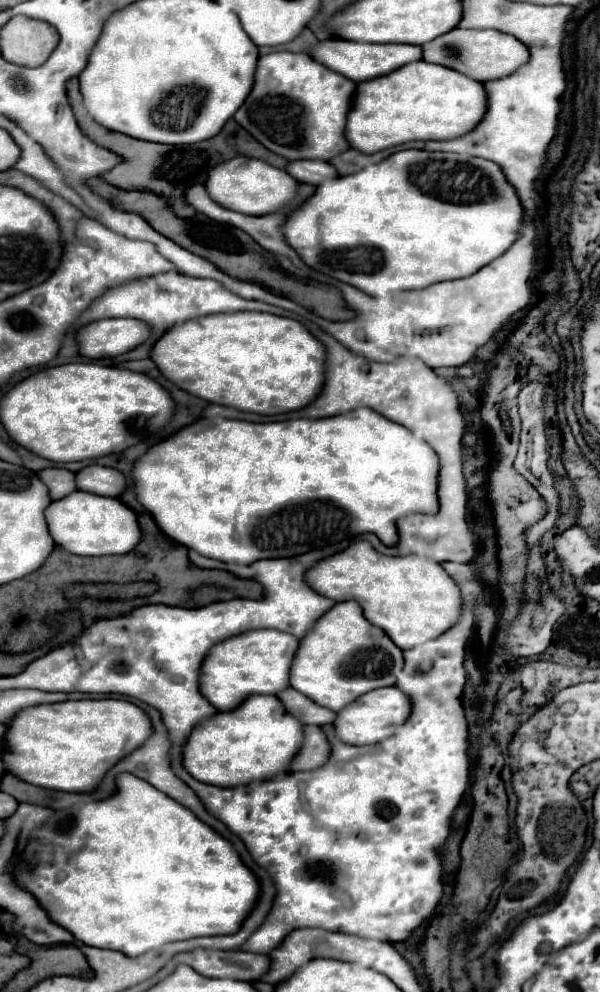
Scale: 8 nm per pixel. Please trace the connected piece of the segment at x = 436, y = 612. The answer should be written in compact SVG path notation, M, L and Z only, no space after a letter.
M356 541L346 549L320 559L304 577L316 593L332 601L356 599L364 617L376 627L382 627L400 649L412 649L424 641L436 639L460 619L462 599L458 585L428 557L388 557L374 551L368 541Z

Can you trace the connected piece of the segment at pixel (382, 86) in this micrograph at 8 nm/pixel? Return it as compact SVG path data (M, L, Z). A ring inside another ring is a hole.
M426 61L408 63L408 67L400 67L400 71L392 71L392 75L380 75L380 79L370 79L356 83L356 95L352 101L352 109L348 113L348 143L360 153L376 153L388 149L392 145L400 145L406 141L428 141L428 139L454 139L470 131L486 113L486 91L484 87L458 71L448 67L432 65Z

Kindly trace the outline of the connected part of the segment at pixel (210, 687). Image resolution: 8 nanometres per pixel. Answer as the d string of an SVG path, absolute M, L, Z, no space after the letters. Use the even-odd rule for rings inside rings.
M276 629L246 631L244 635L234 635L224 643L216 643L216 647L208 651L204 663L200 665L200 693L218 711L230 711L238 707L250 693L276 695L288 687L290 665L296 649L298 639Z

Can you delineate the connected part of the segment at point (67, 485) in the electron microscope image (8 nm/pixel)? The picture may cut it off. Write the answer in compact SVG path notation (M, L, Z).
M56 467L42 469L38 477L48 487L48 493L52 499L62 499L64 495L76 491L74 473L70 473L68 469L56 469Z

